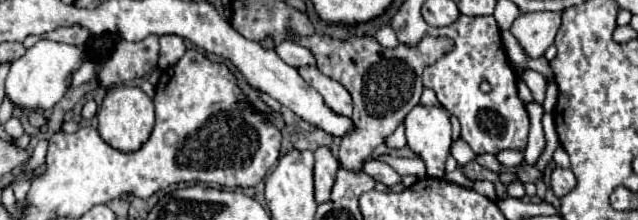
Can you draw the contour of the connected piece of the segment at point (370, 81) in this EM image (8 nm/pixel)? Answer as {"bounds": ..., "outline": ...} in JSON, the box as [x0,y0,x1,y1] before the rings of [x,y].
{"bounds":[289,31,453,171],"outline":[[[289,31],[289,39],[307,47],[315,55],[315,67],[323,75],[341,83],[353,97],[353,129],[343,135],[339,145],[339,165],[347,171],[363,171],[363,163],[373,159],[373,149],[381,145],[383,139],[391,135],[391,131],[395,131],[395,127],[403,123],[405,115],[419,103],[423,91],[423,69],[453,49],[453,41],[447,37],[425,37],[417,47],[401,43],[395,49],[385,49],[371,37],[355,37],[341,43],[325,35],[313,33],[301,37]]]}

